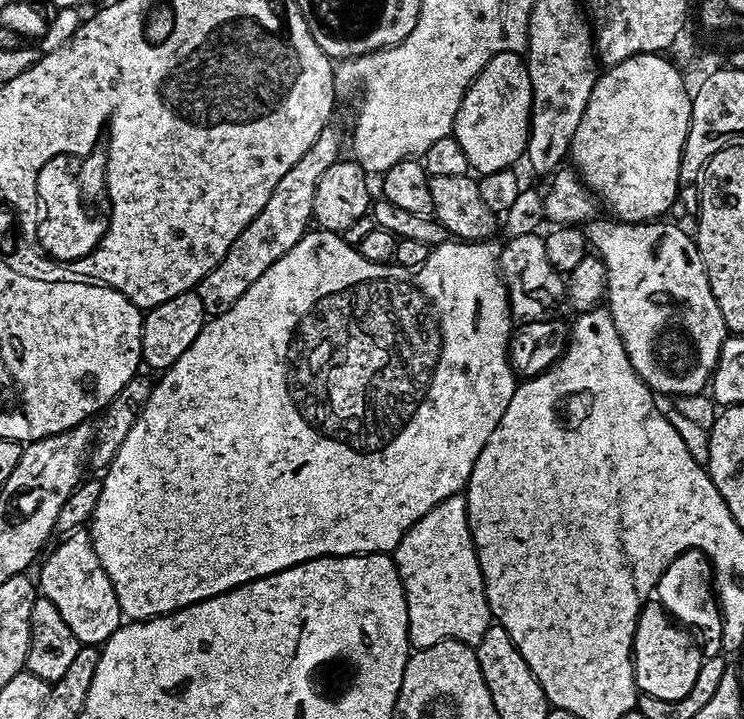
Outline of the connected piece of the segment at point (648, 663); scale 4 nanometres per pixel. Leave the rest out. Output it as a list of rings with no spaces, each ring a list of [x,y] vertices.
[[[649,599],[640,609],[636,633],[632,639],[632,665],[637,689],[643,695],[677,700],[690,694],[702,663],[701,645],[697,642],[695,644],[691,635],[693,633],[677,623],[658,599]]]

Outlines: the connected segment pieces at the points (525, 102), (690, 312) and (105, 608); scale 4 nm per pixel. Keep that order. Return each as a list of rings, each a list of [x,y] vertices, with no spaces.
[[[503,52],[490,62],[474,78],[474,82],[466,90],[462,98],[462,106],[458,106],[458,114],[454,118],[452,135],[466,150],[466,158],[469,162],[476,160],[492,160],[492,168],[503,168],[508,160],[521,159],[528,147],[528,133],[532,120],[532,90],[530,74],[525,64],[525,57],[519,52]]]
[[[645,222],[643,224],[611,223],[593,223],[591,225],[591,228],[593,227],[592,232],[590,231],[590,244],[598,253],[600,259],[604,261],[604,265],[608,271],[606,307],[614,318],[614,326],[618,326],[618,334],[622,338],[626,354],[630,358],[630,366],[634,366],[634,370],[640,375],[645,386],[651,388],[653,393],[659,394],[661,397],[664,395],[668,396],[668,398],[675,398],[677,396],[703,393],[709,387],[712,371],[716,368],[716,360],[720,356],[720,348],[726,339],[726,329],[722,314],[718,310],[718,302],[714,302],[714,294],[710,290],[710,282],[704,269],[702,254],[698,250],[695,239],[689,233],[687,236],[676,224],[660,224],[664,222]]]
[[[77,530],[65,535],[52,553],[43,557],[44,565],[38,576],[38,592],[41,597],[54,602],[62,622],[70,626],[70,634],[84,646],[103,646],[120,629],[122,613],[114,586],[98,558],[87,531]]]

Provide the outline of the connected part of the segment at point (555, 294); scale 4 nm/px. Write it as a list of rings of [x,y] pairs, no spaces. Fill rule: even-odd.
[[[536,232],[522,234],[507,241],[508,245],[498,252],[500,275],[508,291],[508,311],[516,322],[527,322],[537,315],[536,307],[545,304],[552,308],[566,300],[566,280],[546,258],[544,236]]]

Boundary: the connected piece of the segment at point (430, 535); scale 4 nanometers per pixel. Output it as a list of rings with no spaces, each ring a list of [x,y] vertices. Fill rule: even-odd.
[[[457,494],[438,502],[398,542],[394,553],[396,569],[404,587],[404,597],[408,607],[408,643],[413,649],[429,648],[440,640],[457,640],[473,646],[479,644],[482,634],[486,634],[492,620],[488,609],[488,599],[484,589],[484,579],[480,563],[476,557],[476,547],[468,525],[468,505],[463,495]]]

